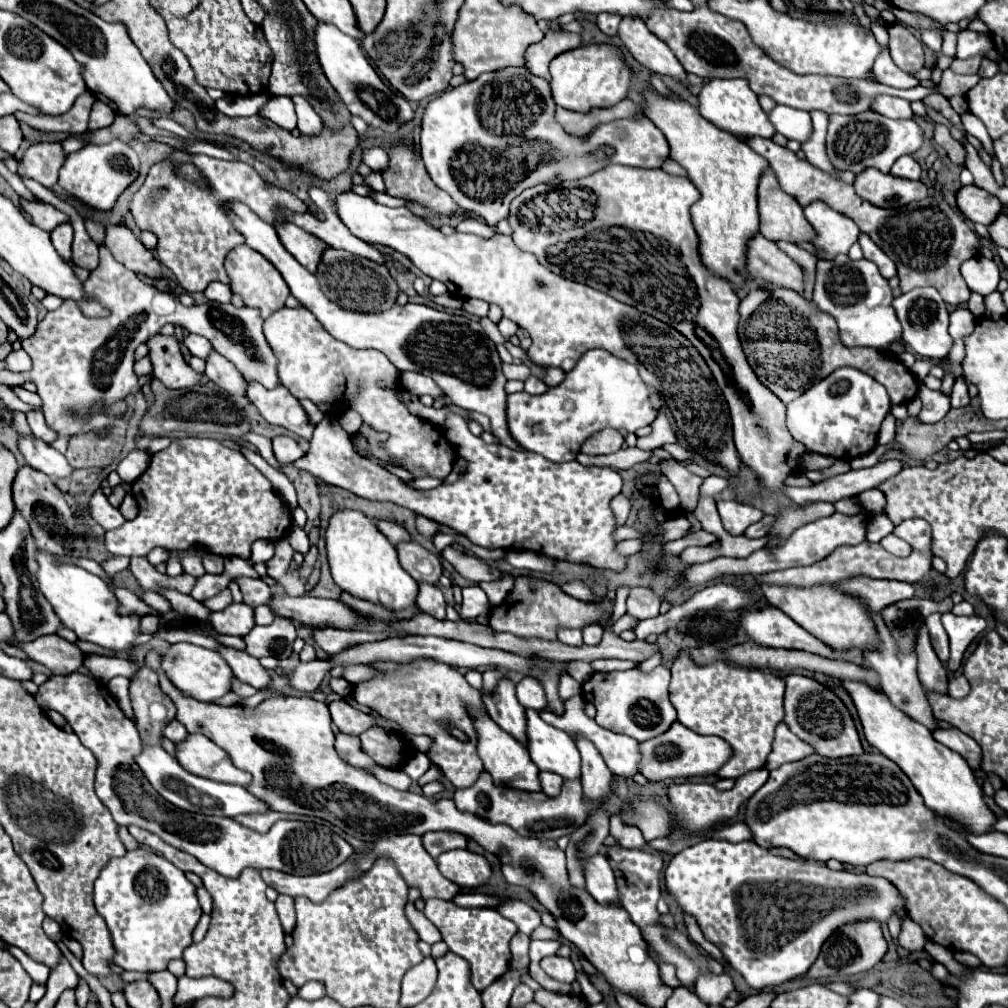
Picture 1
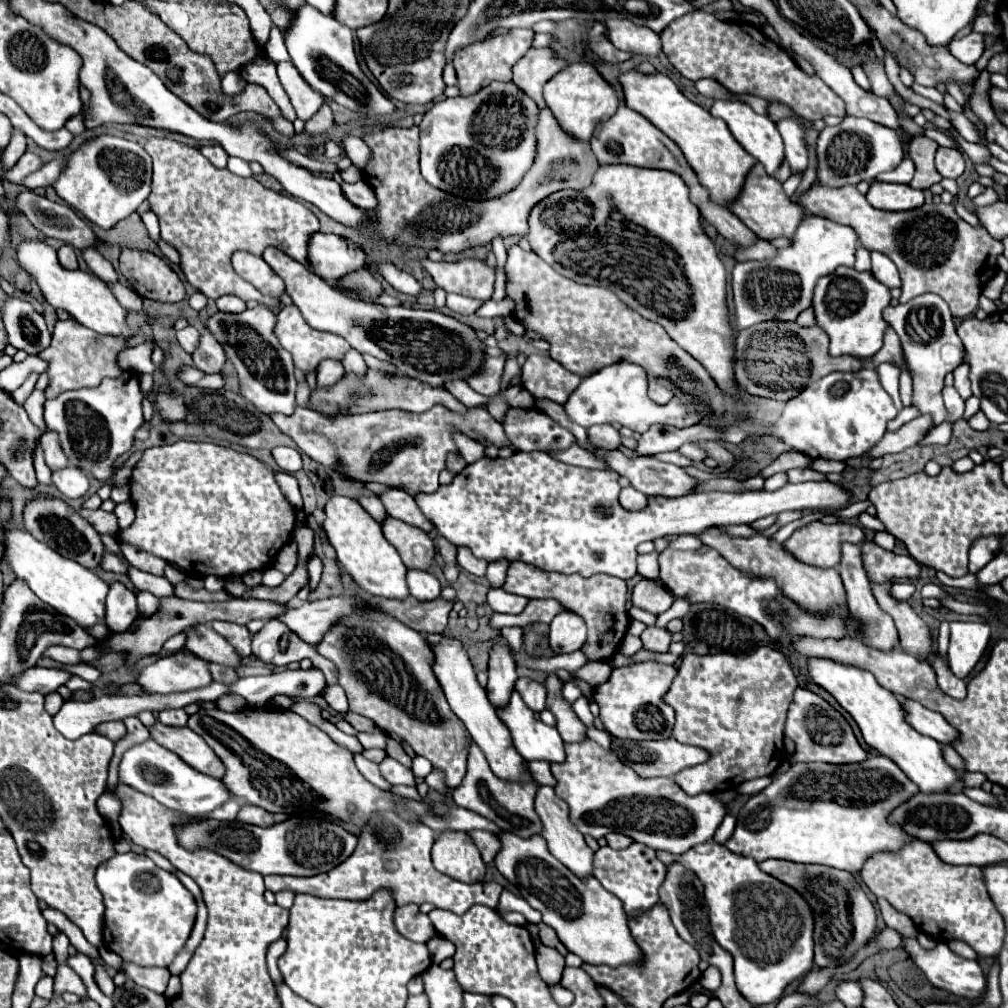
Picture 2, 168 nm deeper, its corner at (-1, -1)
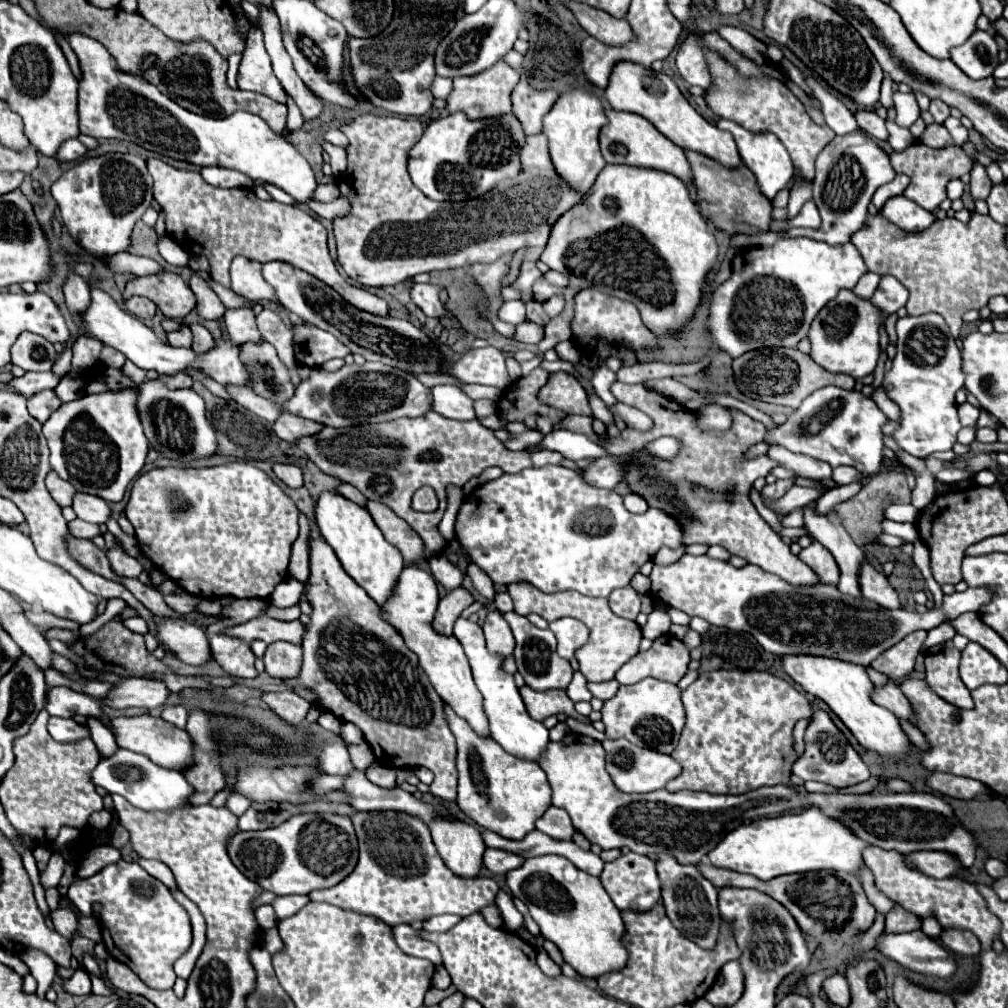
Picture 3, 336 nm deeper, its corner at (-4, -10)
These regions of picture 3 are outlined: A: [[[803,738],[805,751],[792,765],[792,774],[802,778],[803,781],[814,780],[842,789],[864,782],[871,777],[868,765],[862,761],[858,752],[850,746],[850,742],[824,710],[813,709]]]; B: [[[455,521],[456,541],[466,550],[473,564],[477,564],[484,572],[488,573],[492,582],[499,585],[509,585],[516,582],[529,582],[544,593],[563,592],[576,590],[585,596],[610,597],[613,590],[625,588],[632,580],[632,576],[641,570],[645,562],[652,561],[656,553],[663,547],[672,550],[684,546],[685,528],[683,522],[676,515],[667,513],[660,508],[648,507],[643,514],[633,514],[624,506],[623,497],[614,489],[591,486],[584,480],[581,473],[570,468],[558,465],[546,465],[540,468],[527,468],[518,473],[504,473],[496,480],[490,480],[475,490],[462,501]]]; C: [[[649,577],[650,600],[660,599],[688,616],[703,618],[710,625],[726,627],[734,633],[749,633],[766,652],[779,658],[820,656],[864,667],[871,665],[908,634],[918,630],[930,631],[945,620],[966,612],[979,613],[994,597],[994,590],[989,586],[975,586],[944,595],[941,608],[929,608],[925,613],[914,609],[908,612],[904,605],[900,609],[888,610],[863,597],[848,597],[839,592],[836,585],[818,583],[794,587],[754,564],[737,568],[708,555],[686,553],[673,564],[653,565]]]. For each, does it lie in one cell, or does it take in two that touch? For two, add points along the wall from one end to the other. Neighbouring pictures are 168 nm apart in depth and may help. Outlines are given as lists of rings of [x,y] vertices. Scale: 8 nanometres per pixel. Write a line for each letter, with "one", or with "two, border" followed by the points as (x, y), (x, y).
A: one
B: one
C: one

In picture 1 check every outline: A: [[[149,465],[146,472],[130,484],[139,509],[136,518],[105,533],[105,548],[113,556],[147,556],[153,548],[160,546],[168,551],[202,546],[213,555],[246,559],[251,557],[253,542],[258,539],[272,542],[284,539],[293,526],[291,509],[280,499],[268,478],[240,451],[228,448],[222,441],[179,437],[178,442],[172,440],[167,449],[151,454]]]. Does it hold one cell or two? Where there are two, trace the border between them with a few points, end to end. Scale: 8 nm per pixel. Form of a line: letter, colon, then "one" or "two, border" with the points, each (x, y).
A: one

